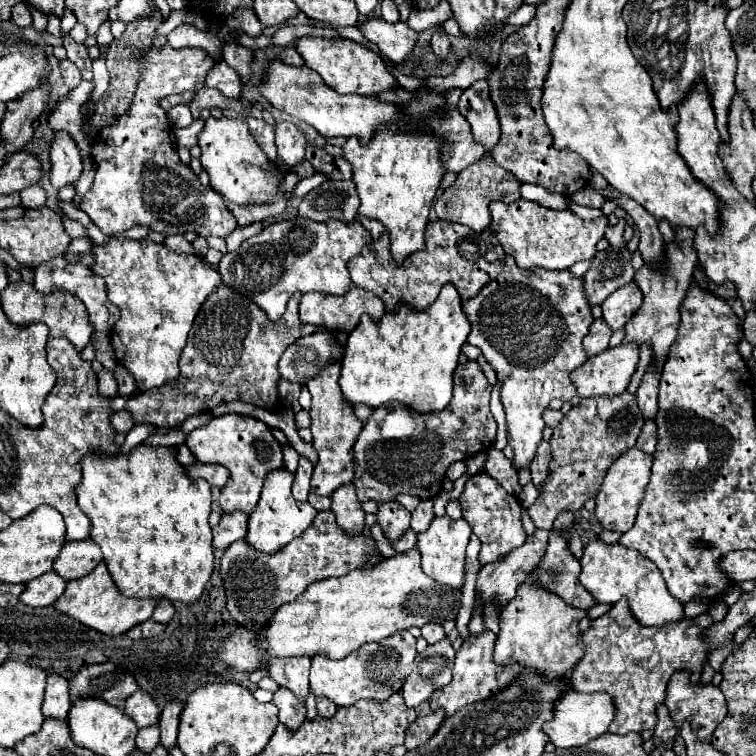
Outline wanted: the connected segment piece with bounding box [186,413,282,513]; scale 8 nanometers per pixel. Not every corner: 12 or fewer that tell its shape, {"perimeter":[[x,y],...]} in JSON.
{"perimeter":[[246,415],[212,417],[188,433],[200,463],[230,471],[226,513],[252,513],[264,477],[280,469],[270,427]]}

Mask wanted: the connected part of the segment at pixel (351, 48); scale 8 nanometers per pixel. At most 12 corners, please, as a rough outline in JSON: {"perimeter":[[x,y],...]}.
{"perimeter":[[298,37],[296,51],[338,93],[396,87],[382,57],[350,39]]}

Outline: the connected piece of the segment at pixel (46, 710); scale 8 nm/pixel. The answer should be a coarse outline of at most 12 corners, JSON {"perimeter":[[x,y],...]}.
{"perimeter":[[48,675],[44,717],[66,719],[70,701],[66,679]]}

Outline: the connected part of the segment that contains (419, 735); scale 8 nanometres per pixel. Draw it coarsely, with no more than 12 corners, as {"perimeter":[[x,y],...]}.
{"perimeter":[[436,709],[406,729],[406,749],[416,749],[442,725],[446,713]]}

